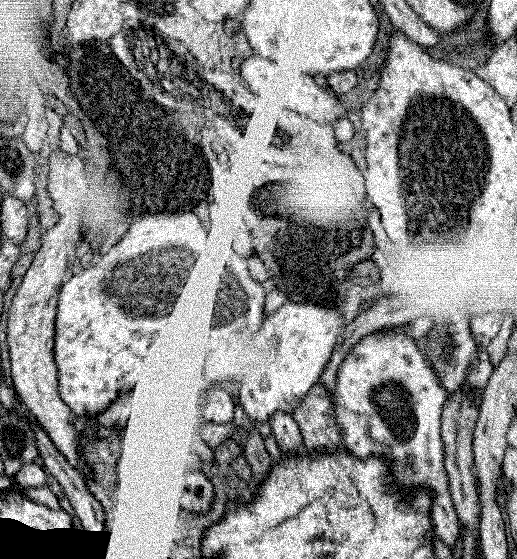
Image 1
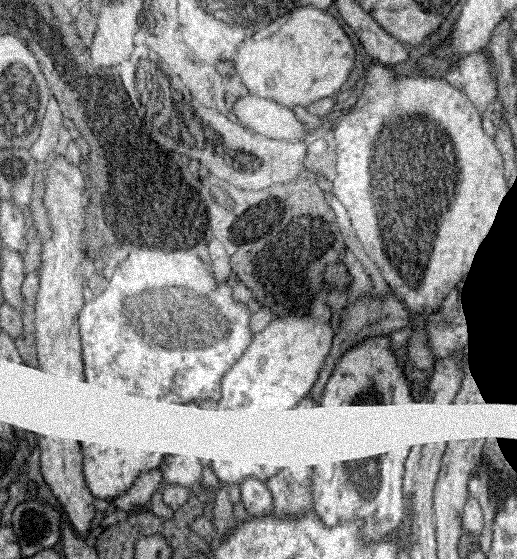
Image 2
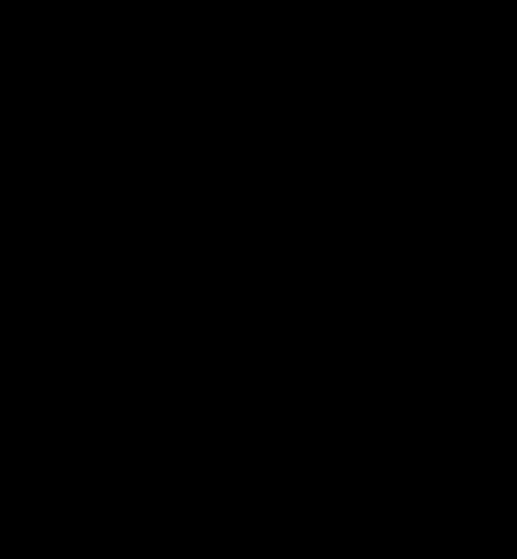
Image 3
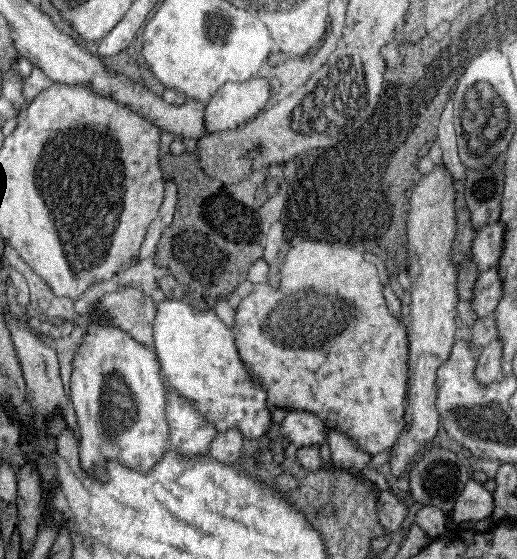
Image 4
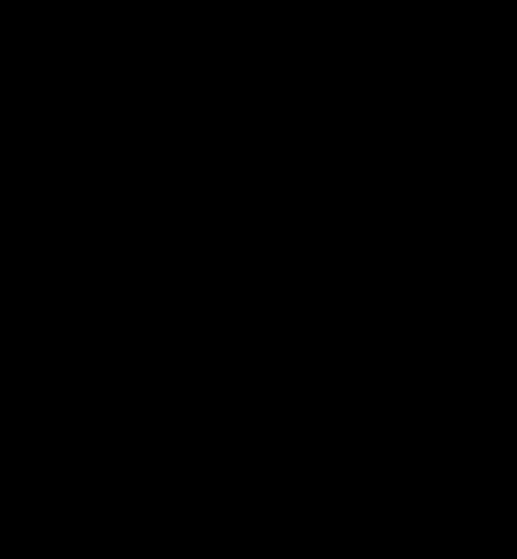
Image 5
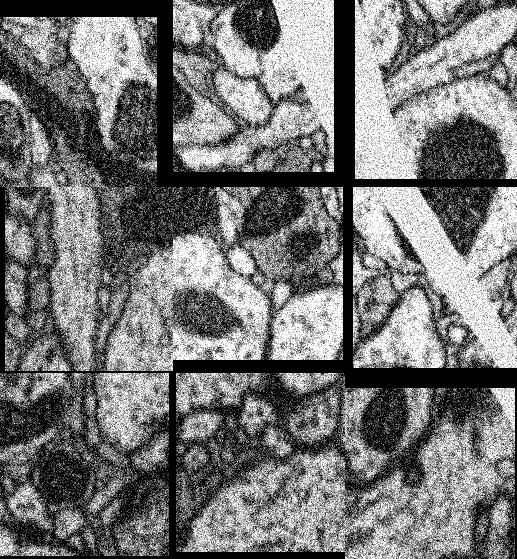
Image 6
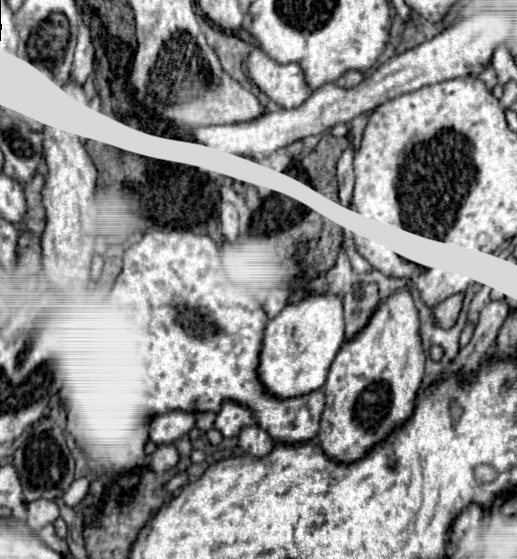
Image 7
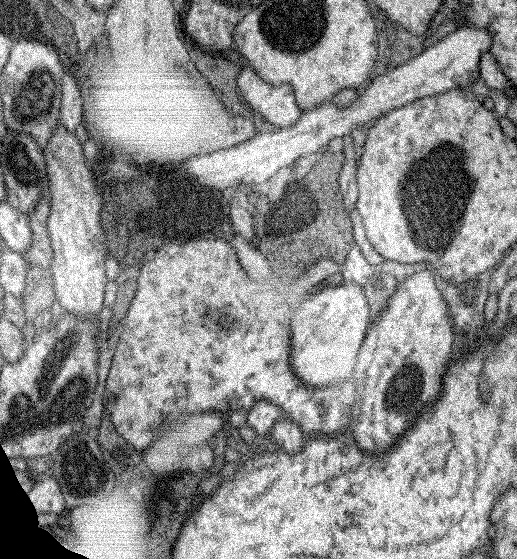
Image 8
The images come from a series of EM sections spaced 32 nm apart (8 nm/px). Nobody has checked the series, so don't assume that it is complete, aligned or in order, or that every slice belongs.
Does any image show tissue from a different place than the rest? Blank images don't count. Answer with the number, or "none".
none

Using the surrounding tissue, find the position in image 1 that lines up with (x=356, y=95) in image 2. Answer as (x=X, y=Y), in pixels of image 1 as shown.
(x=382, y=72)

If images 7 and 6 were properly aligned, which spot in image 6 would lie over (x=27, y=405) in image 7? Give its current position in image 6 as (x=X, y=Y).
(x=39, y=429)

